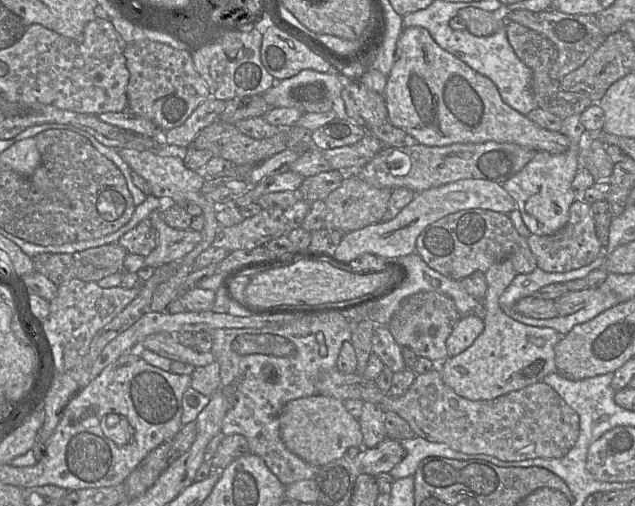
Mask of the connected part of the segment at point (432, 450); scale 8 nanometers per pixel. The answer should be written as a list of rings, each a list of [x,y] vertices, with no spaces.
[[[416,436],[413,439],[397,440],[406,452],[404,459],[398,463],[389,474],[395,479],[413,476],[420,462],[431,456],[445,457],[457,460],[482,459],[471,454],[452,450],[445,443],[430,442]]]

